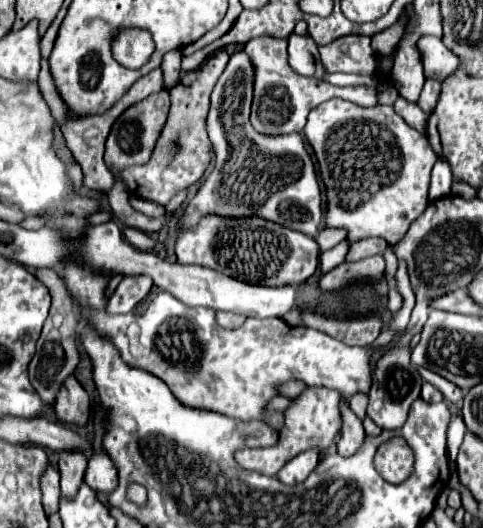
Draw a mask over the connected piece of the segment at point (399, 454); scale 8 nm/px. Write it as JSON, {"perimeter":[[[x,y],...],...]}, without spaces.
{"perimeter":[[[404,438],[386,440],[378,448],[374,464],[376,464],[378,474],[384,480],[400,484],[412,474],[412,464],[414,464],[412,448],[408,448],[408,442]]]}

